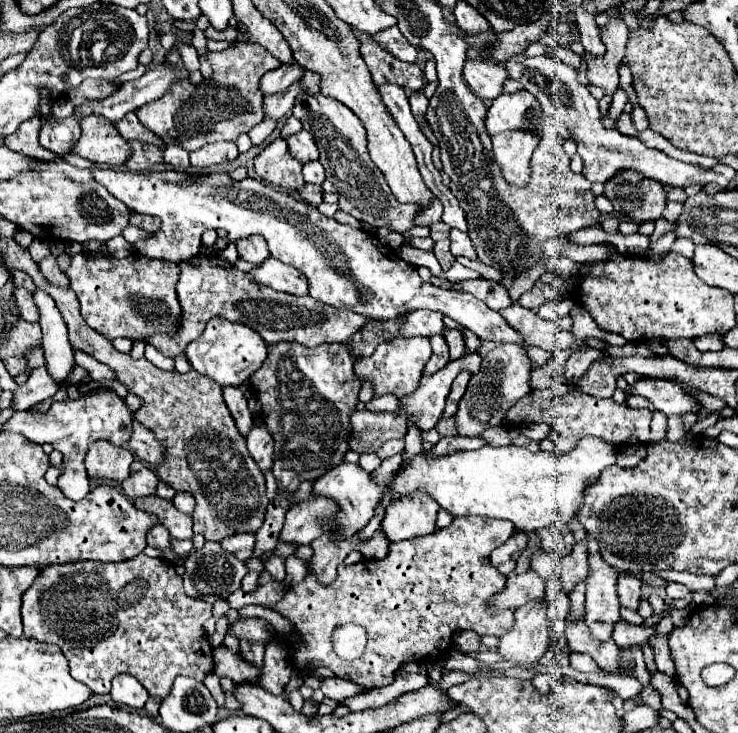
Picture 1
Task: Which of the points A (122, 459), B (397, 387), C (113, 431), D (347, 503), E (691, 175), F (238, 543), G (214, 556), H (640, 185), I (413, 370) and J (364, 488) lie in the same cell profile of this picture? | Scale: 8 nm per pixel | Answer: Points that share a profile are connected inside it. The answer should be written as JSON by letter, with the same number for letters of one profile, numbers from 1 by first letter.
{"A":1,"B":2,"C":3,"D":4,"E":5,"F":6,"G":7,"H":8,"I":2,"J":4}

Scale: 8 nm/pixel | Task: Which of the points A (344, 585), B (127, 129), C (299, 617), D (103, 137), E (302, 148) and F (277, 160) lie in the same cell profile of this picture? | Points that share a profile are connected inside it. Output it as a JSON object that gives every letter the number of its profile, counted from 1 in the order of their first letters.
{"A":1,"B":2,"C":1,"D":3,"E":4,"F":5}

